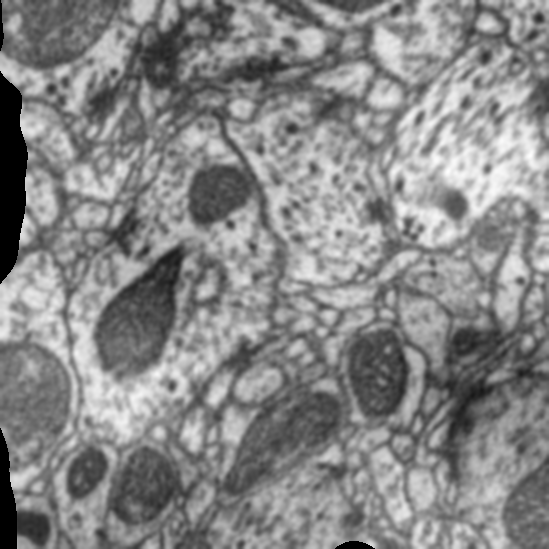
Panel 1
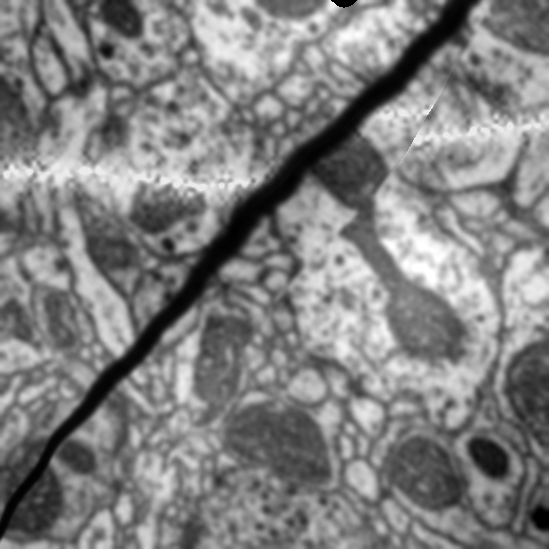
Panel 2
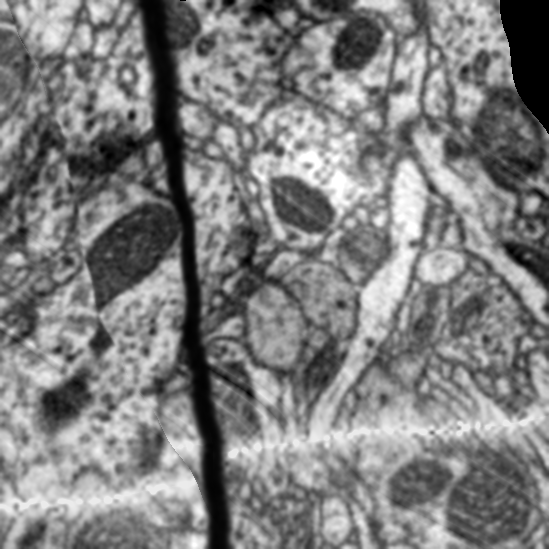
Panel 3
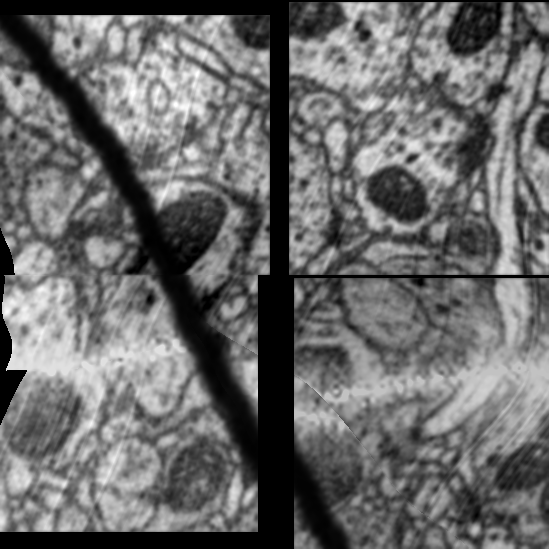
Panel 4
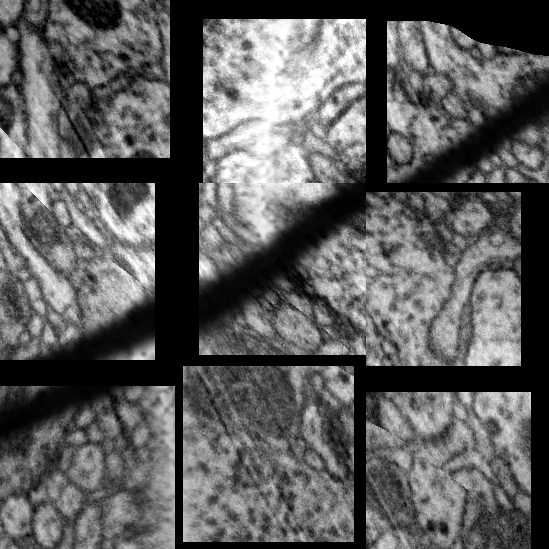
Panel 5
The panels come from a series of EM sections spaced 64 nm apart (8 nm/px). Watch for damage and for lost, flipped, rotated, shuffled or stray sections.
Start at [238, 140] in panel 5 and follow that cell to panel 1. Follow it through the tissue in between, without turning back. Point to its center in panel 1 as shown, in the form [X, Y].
[354, 79]

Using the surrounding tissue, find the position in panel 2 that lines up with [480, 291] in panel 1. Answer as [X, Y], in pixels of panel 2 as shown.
[140, 312]

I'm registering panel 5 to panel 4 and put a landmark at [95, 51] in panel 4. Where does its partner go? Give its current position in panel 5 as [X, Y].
[462, 109]

